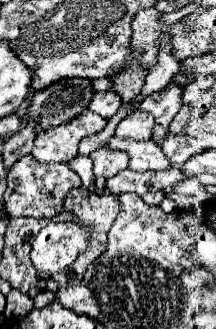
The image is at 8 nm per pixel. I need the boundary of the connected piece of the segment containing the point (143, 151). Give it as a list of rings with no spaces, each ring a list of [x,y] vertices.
[[[112,136],[108,142],[110,148],[128,152],[130,156],[130,170],[134,172],[146,172],[146,170],[166,170],[170,168],[170,160],[166,160],[160,146],[156,146],[152,140],[148,142],[130,142],[126,138]]]

